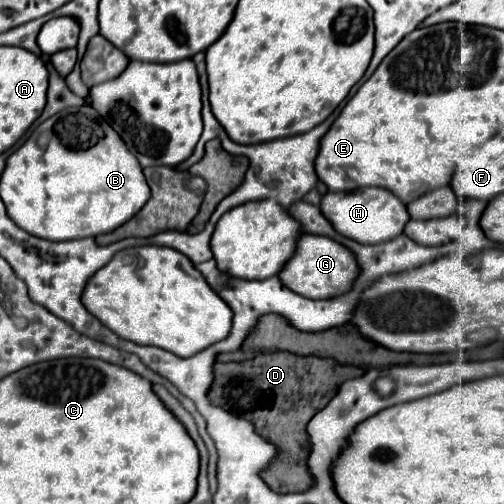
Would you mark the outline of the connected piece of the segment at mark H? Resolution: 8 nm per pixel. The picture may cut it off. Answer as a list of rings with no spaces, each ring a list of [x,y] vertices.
[[[366,187],[352,193],[326,193],[322,197],[320,209],[324,217],[332,221],[334,229],[340,235],[368,245],[376,245],[380,241],[390,241],[392,237],[398,237],[410,221],[406,205],[394,193],[382,187]]]

